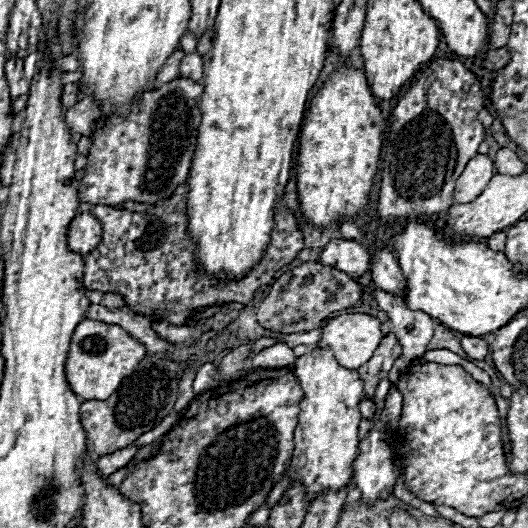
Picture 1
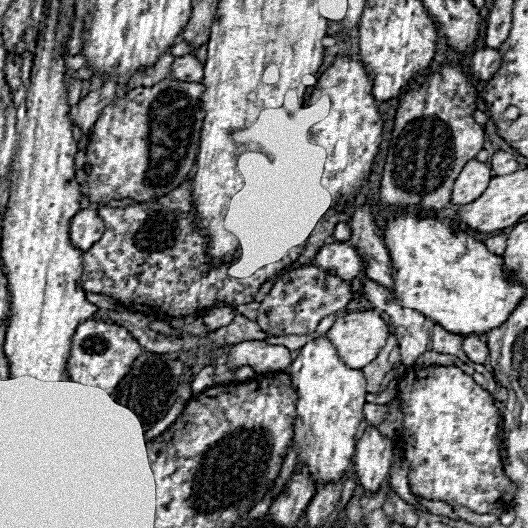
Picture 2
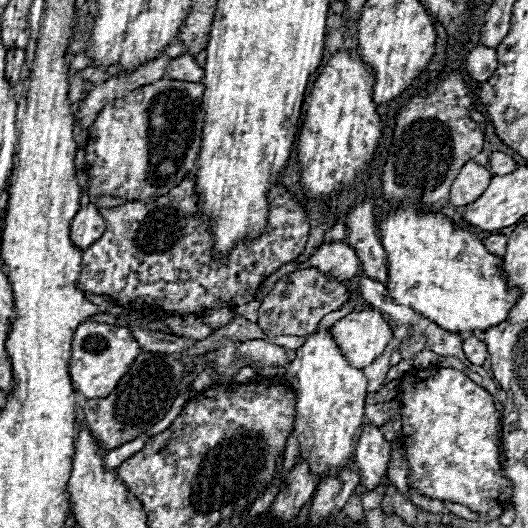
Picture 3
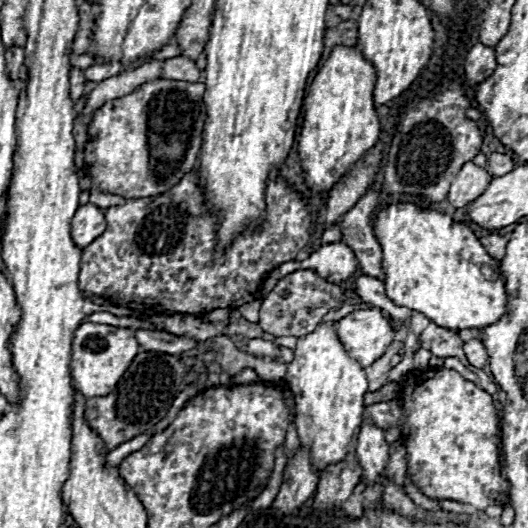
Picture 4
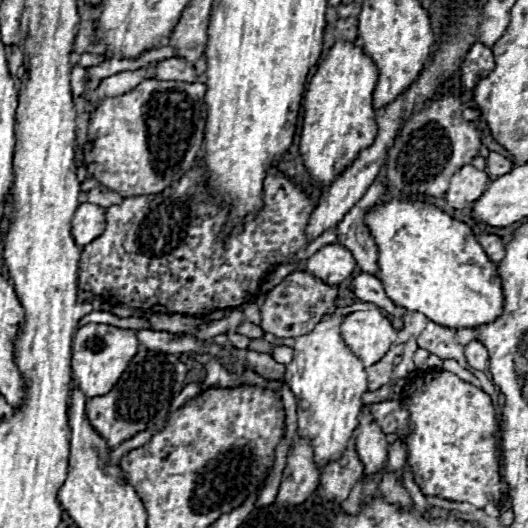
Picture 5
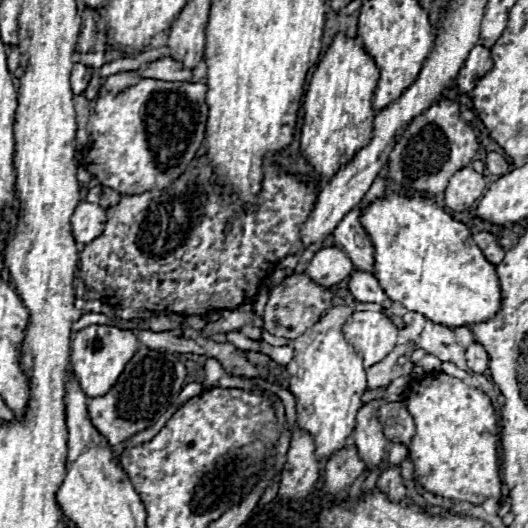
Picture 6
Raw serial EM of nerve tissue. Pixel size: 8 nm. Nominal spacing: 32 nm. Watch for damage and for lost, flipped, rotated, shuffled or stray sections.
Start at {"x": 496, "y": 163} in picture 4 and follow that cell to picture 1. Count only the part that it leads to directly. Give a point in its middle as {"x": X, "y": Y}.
{"x": 507, "y": 162}

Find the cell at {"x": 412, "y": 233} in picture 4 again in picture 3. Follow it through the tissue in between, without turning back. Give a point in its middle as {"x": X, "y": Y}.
{"x": 442, "y": 270}

